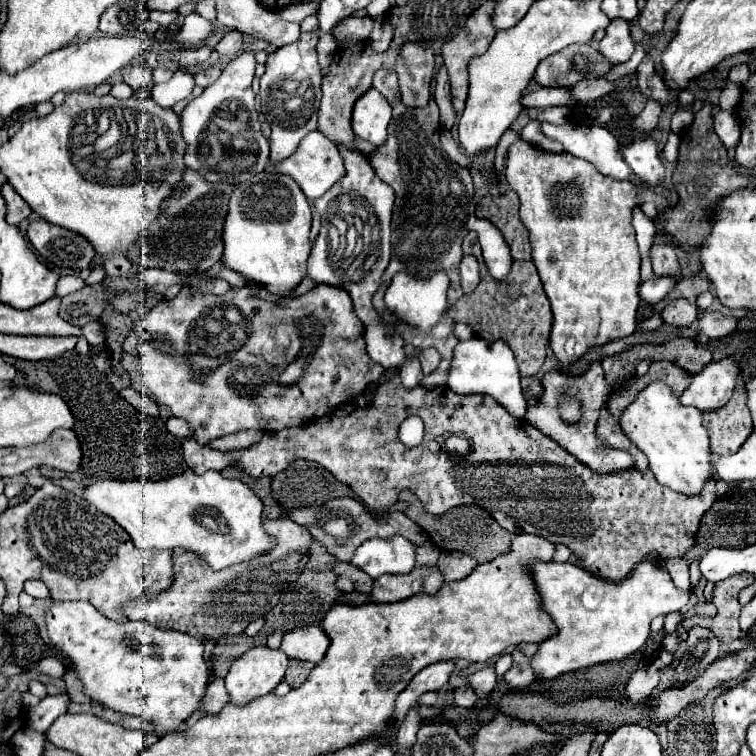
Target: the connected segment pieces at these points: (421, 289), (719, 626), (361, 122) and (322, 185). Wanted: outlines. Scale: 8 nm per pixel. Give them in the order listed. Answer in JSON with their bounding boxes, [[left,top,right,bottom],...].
[[385,271,449,331],[683,573,755,643],[351,87,391,147],[275,131,345,199]]

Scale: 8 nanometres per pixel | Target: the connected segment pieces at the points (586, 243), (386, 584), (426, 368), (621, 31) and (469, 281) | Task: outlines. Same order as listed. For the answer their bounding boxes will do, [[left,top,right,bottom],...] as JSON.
[[505,139,643,367],[369,567,443,603],[419,349,441,375],[599,17,633,65],[461,255,479,293]]

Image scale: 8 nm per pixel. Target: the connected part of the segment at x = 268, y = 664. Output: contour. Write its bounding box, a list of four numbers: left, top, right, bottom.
[225,645,289,705]

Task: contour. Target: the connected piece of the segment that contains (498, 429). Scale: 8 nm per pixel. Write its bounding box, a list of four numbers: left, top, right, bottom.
[225,377,717,581]

